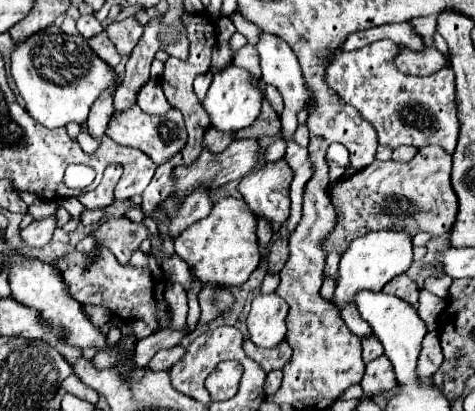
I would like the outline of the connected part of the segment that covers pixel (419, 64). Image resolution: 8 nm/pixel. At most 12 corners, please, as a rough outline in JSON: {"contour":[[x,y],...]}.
{"contour":[[401,46],[395,66],[403,74],[427,76],[445,66],[435,46],[421,52]]}

